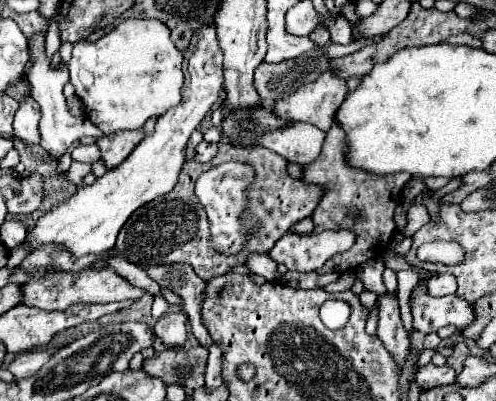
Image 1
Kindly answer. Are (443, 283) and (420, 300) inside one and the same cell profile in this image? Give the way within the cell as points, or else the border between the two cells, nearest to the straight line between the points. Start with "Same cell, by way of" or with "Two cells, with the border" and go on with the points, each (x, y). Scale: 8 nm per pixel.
Two cells, with the border (426, 281), (428, 293), (431, 296), (441, 297), (455, 295)

